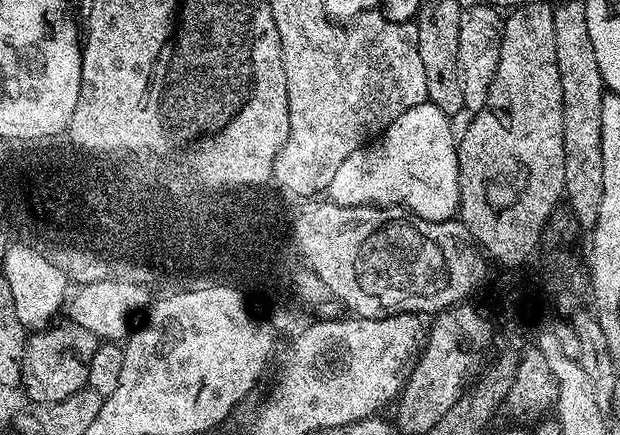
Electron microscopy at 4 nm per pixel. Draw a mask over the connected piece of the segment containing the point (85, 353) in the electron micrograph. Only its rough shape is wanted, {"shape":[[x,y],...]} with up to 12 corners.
{"shape":[[71,322],[29,335],[20,383],[32,404],[87,385],[98,341]]}

